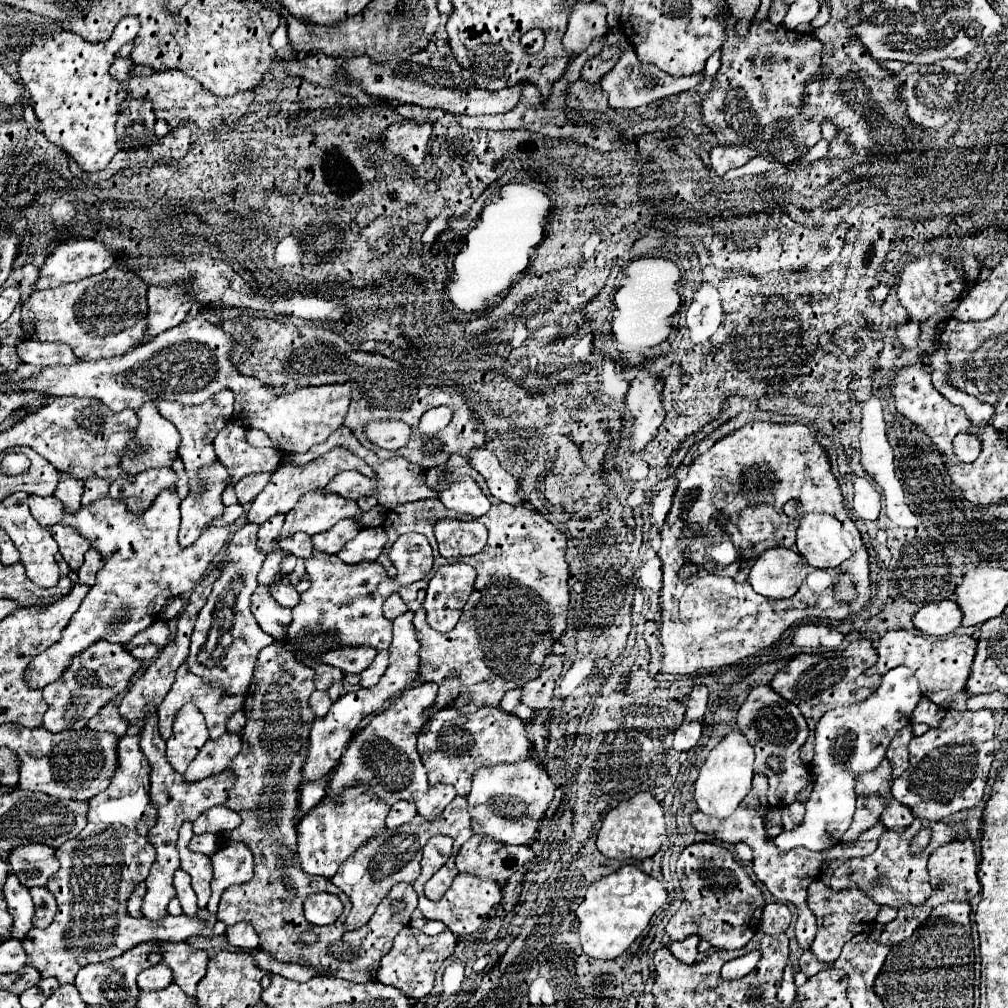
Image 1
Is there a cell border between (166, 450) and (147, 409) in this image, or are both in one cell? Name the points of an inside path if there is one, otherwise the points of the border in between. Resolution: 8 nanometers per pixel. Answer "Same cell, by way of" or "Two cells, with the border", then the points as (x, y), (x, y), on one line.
Same cell, by way of (157, 430)

